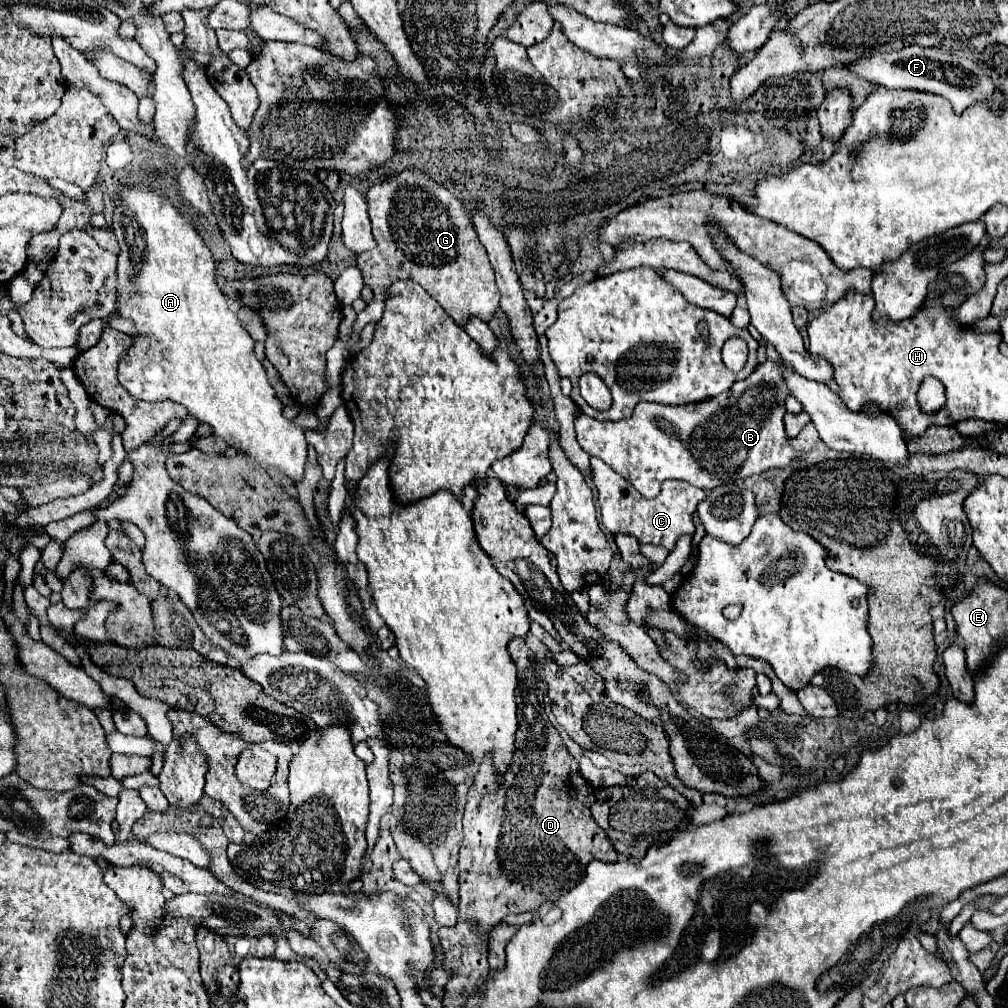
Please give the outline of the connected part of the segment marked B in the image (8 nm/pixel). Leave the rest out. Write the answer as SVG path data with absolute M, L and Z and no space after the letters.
M767 359L747 379L733 383L733 387L719 397L679 407L641 401L637 403L633 415L621 421L597 421L581 413L575 419L575 433L583 451L603 459L609 467L623 475L645 499L653 499L659 493L661 483L667 479L681 479L695 487L701 487L703 491L711 491L717 485L735 483L737 479L747 479L773 467L785 467L793 457L797 457L783 427L787 395L789 391L785 387L785 381L781 379L781 371L777 371L777 363L769 363Z

